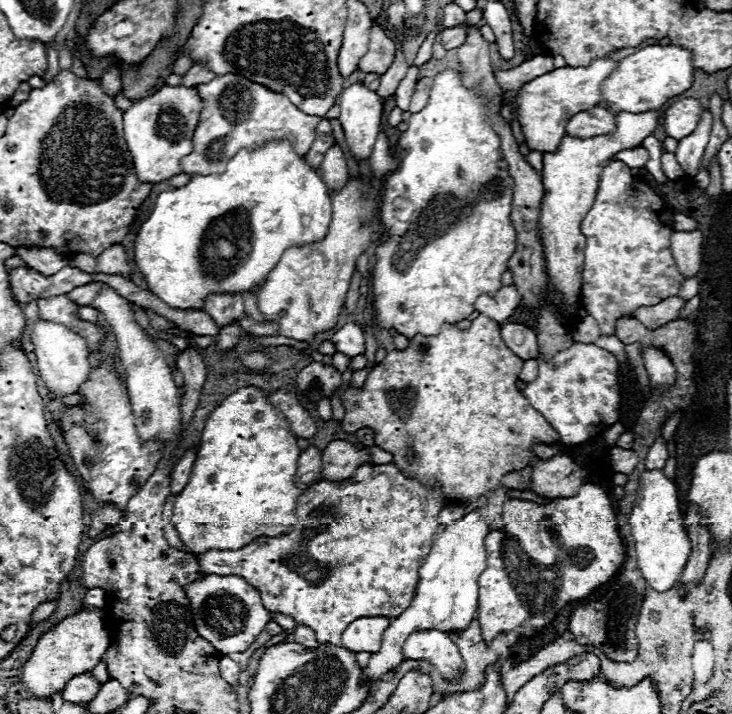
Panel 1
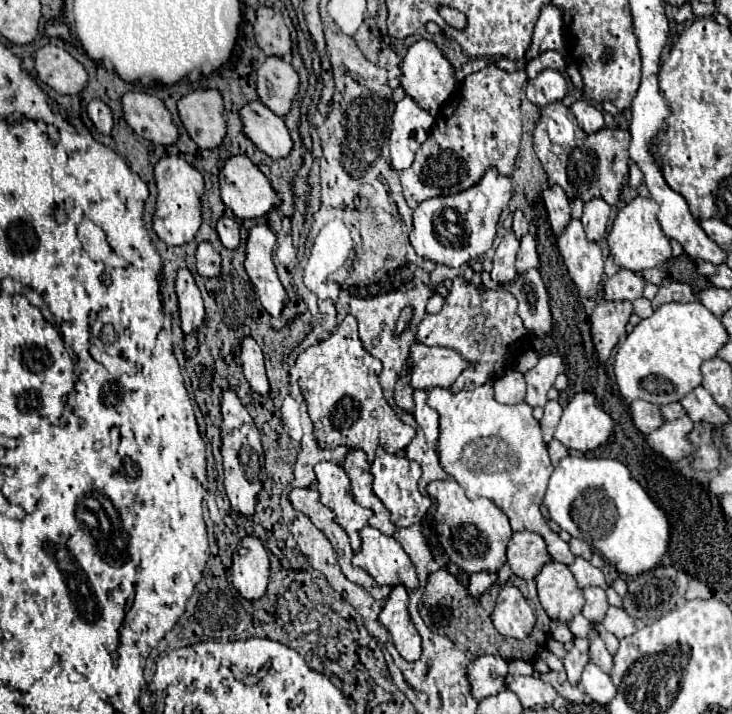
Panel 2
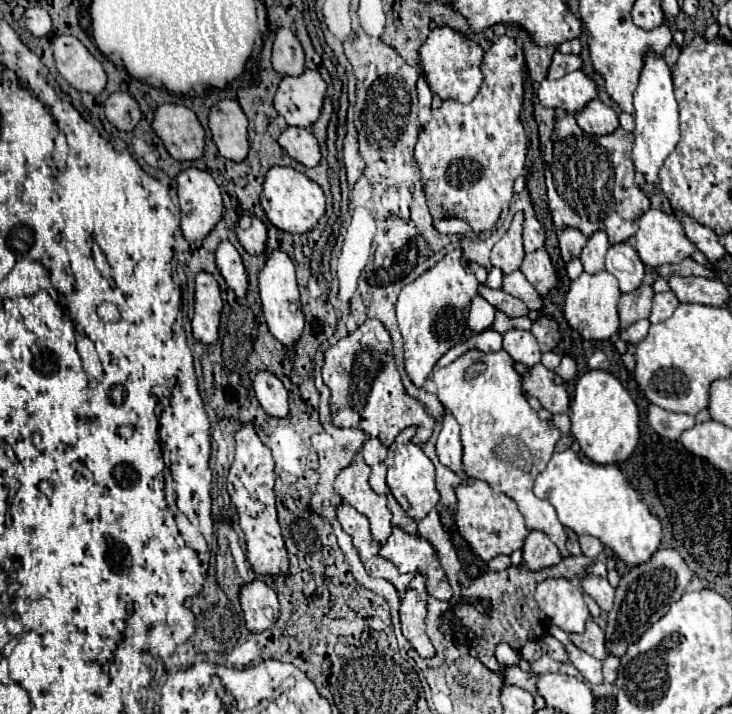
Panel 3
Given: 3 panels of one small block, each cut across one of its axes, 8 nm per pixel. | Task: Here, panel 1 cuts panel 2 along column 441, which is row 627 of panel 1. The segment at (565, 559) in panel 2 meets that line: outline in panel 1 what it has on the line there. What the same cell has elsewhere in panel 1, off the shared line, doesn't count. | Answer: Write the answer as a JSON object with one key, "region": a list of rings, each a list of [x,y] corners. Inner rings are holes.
{"region":[[[478,512],[466,514],[454,524],[446,524],[442,532],[434,536],[430,554],[420,566],[420,580],[410,606],[390,622],[382,636],[382,646],[364,668],[364,676],[378,682],[382,676],[392,672],[402,660],[402,644],[412,630],[438,628],[442,632],[458,632],[476,616],[478,606],[478,576],[486,568],[486,544],[484,538],[490,526],[480,518]]]}

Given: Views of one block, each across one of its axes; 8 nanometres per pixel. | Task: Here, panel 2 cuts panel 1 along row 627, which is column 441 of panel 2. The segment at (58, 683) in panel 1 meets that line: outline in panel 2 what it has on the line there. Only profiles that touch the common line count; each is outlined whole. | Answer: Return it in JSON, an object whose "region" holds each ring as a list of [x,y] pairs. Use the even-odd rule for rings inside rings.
{"region":[[[420,40],[408,48],[408,52],[402,60],[400,86],[422,110],[432,112],[432,116],[438,116],[442,104],[452,96],[456,82],[452,76],[452,66],[442,56],[442,52],[436,48],[436,44],[432,40]]]}

